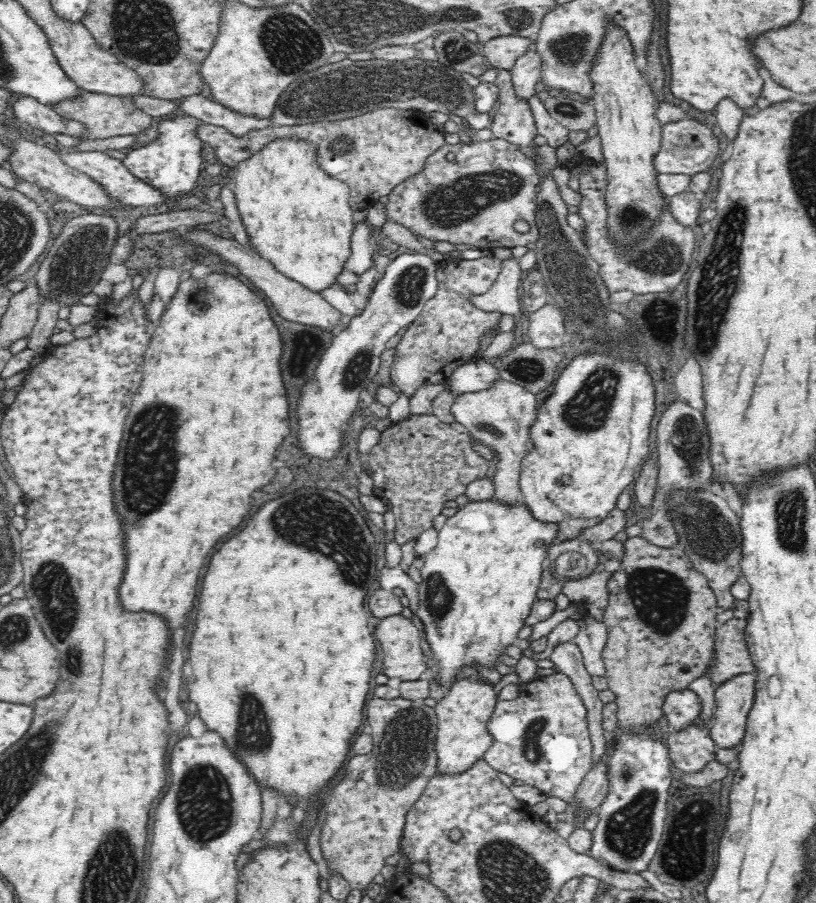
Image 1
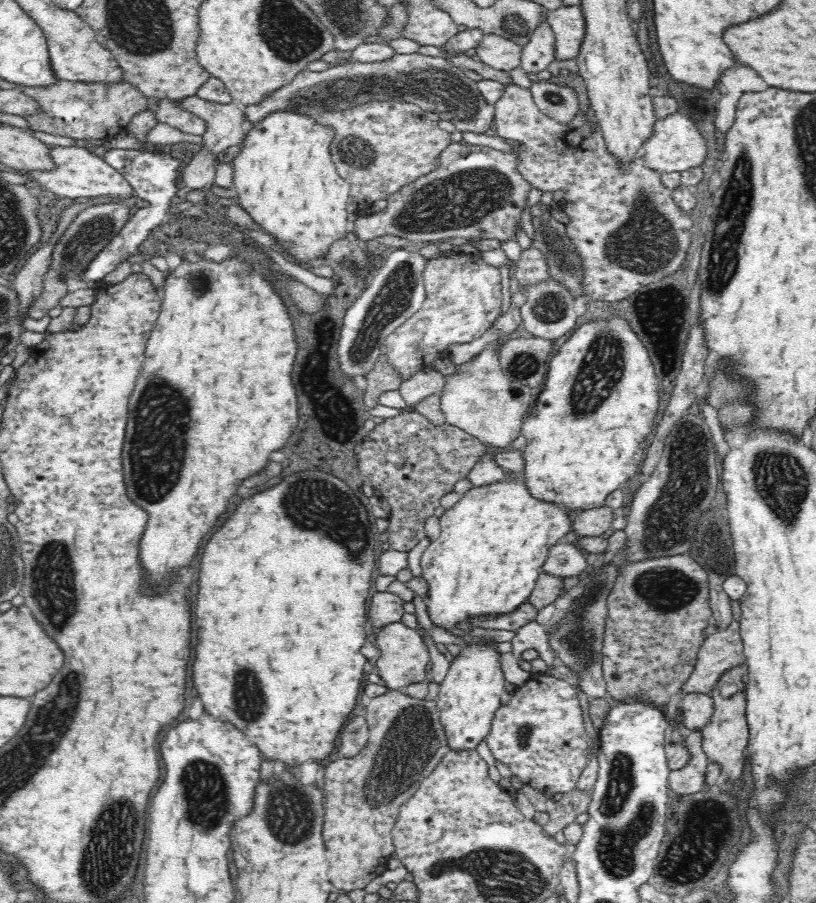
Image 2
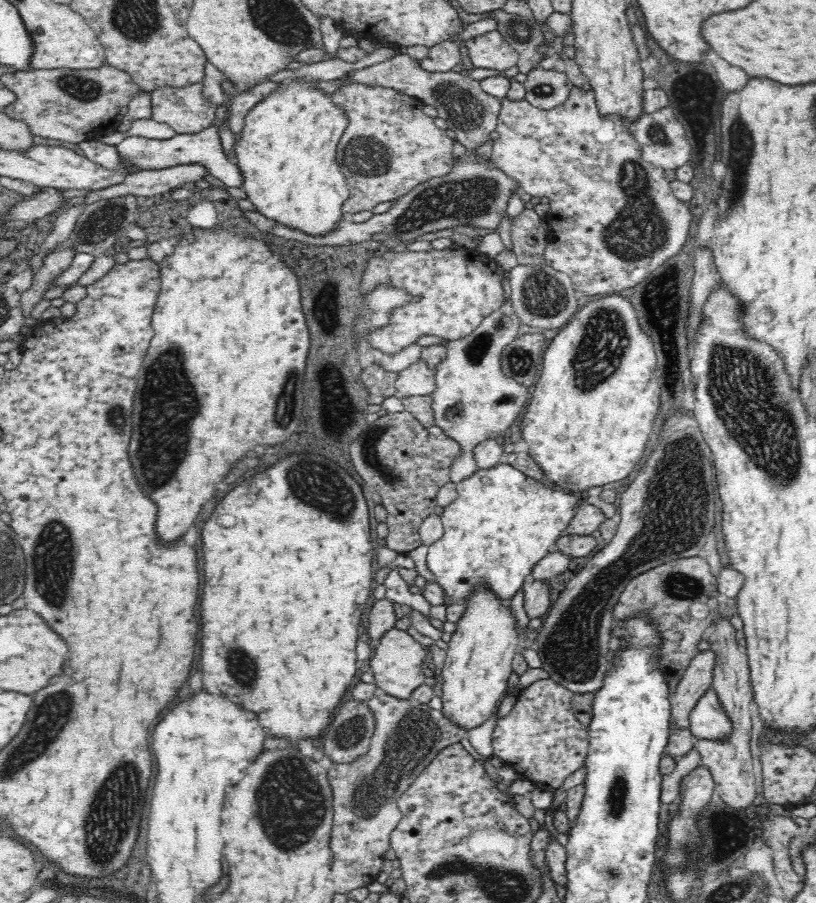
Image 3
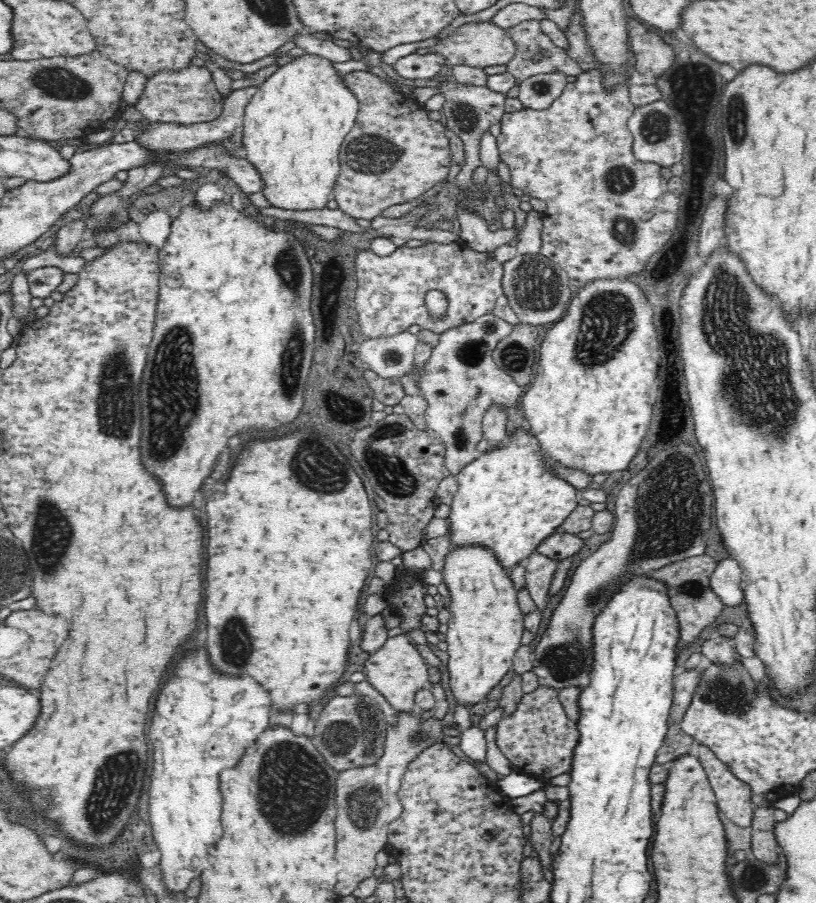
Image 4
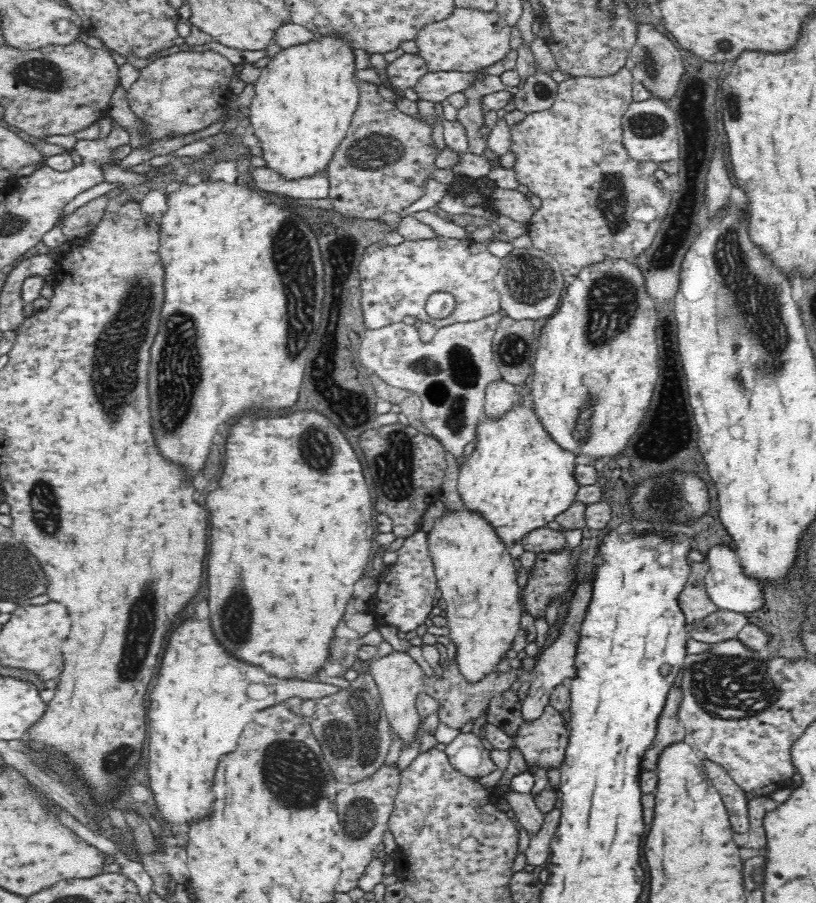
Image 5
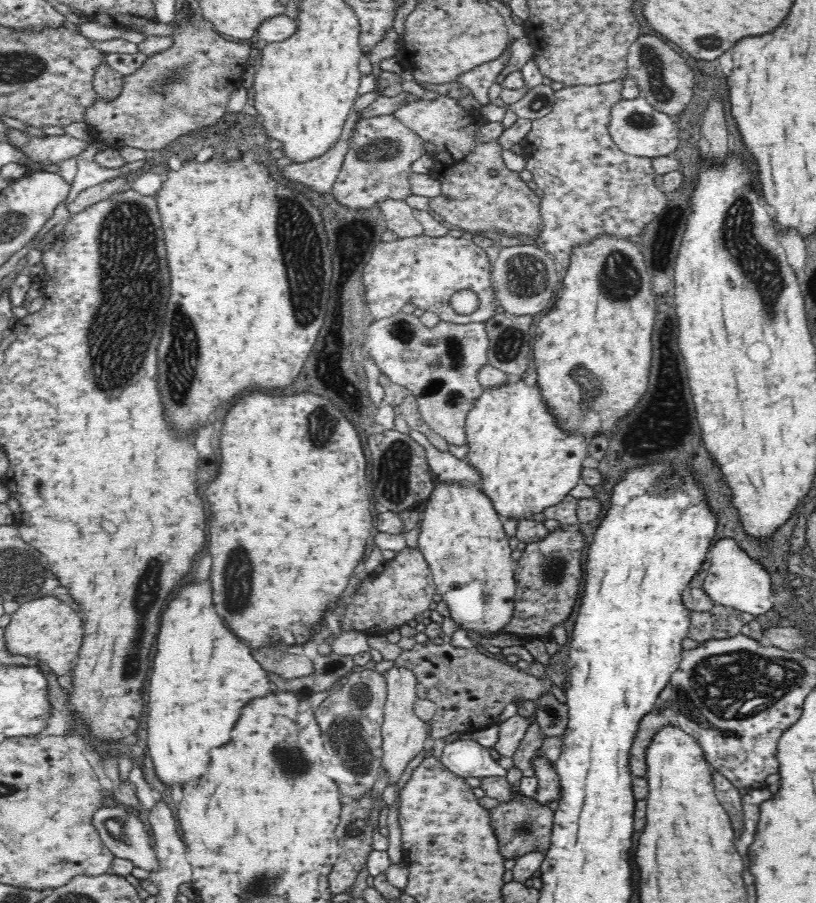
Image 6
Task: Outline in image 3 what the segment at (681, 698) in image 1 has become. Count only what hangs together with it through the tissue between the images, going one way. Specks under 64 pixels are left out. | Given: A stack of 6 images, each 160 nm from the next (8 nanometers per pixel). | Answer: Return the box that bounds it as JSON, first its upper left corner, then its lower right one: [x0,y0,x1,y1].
[689,687,734,744]

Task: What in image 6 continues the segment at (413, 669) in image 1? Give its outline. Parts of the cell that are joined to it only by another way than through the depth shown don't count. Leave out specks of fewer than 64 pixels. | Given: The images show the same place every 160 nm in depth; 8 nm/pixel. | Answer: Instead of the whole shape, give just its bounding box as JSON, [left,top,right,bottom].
[381,667,428,786]

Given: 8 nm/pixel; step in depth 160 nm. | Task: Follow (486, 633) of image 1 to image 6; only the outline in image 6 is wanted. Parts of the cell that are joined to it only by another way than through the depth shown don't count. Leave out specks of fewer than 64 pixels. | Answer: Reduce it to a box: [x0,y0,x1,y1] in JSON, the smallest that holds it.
[465,379,588,520]

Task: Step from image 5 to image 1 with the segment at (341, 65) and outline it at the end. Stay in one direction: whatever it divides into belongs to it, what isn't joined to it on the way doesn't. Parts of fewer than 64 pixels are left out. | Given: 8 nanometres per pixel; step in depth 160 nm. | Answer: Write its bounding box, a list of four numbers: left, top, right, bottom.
[231,138,353,293]

